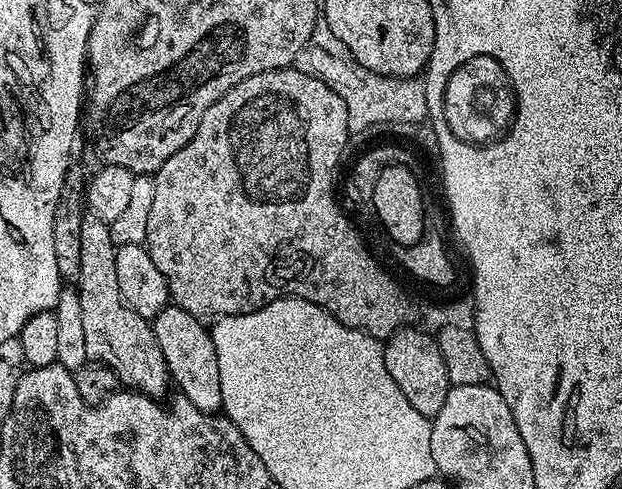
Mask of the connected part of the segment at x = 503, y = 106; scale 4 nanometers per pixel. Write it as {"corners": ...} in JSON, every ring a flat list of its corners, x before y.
{"corners":[[489,53,465,57,465,61,449,69,445,85,441,85,439,111,444,125,449,125,449,129,477,129,477,137,469,137,469,133,465,133,461,141,465,141,465,145,477,145,479,151,505,145,513,127,517,126,517,121,509,117,509,97,505,97,505,89,509,89,509,93,517,93,517,85,513,85,513,81,505,81,505,69,500,59]]}

